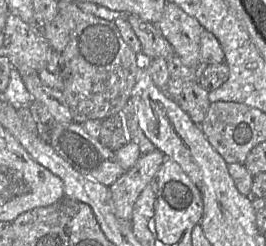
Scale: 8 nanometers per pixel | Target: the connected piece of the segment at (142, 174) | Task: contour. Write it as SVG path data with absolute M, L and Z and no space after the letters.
M155 149L142 154L136 163L109 186L115 215L132 222L134 205L147 184L154 177L166 156Z

